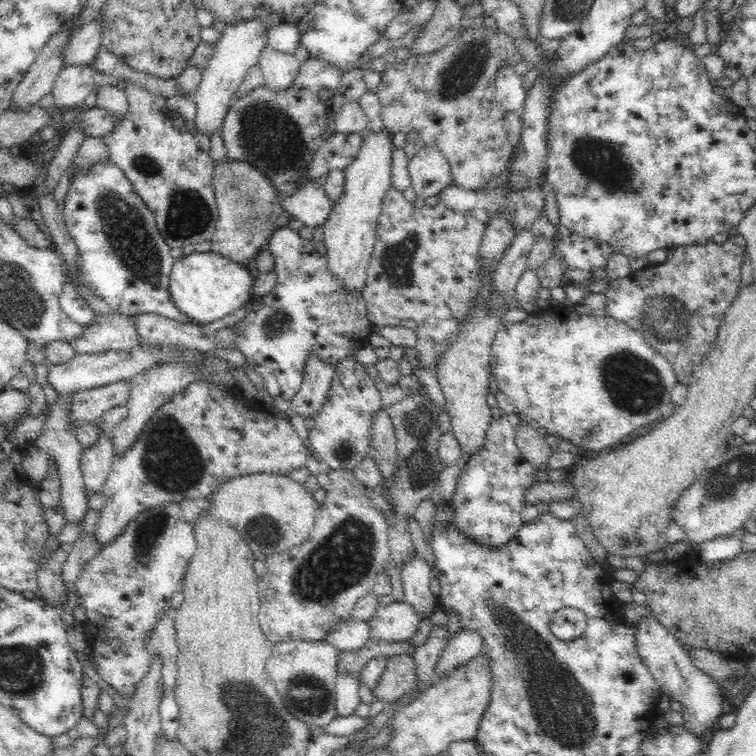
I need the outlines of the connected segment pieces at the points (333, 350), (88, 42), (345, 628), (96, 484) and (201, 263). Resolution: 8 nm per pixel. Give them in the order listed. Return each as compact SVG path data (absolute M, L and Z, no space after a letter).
M287 226L278 228L266 243L266 248L272 251L276 264L277 285L265 294L257 303L255 309L238 322L236 331L239 350L247 359L248 365L260 374L266 383L267 392L275 399L292 400L301 388L304 372L304 360L310 352L316 352L325 362L336 365L340 360L350 357L354 350L369 344L371 332L366 305L361 294L343 294L339 280L328 272L326 257L316 251L316 244L304 239Z
M94 19L80 26L64 50L66 65L93 67L94 58L102 44L102 21Z
M350 617L345 624L338 626L324 639L336 647L340 652L345 650L358 650L371 637L370 620Z
M99 434L98 442L94 446L83 449L80 468L87 500L93 495L103 495L103 487L115 457L111 446L112 443L103 434Z
M194 252L175 259L169 274L168 294L172 304L196 328L222 320L228 314L253 301L252 276L246 266L238 266L231 260L213 252Z

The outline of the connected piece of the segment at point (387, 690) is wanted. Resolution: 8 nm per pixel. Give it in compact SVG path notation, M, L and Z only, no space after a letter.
M400 654L387 659L380 684L373 691L375 700L394 703L418 684L416 661L412 655Z

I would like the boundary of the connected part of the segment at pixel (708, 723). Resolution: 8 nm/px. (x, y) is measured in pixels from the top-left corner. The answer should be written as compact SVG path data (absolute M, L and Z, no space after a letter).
M652 612L650 615L637 617L632 626L636 629L637 655L648 667L663 694L672 701L682 703L685 730L702 735L704 731L708 732L715 728L722 715L724 699L718 685L693 665L692 659L687 655L687 648L683 647L676 637L660 625L660 621Z

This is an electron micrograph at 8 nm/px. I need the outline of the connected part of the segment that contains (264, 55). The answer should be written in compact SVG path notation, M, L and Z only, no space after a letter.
M269 48L262 50L258 63L263 74L264 85L274 90L290 86L301 67L294 54L274 52Z

